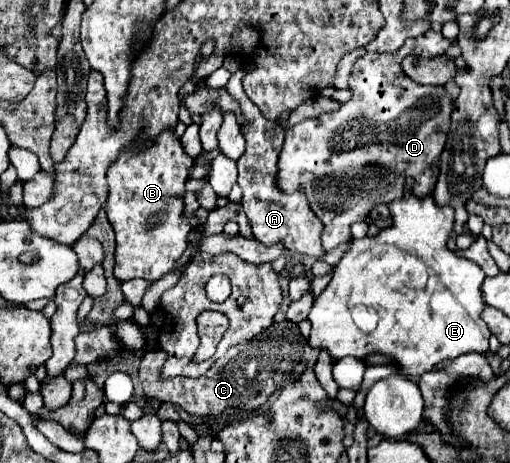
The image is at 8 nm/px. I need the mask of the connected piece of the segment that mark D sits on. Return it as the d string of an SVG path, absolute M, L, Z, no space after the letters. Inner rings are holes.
M429 29L419 37L407 39L397 53L365 53L355 61L353 73L349 77L349 101L345 101L337 111L327 111L319 117L305 119L285 131L285 143L277 161L277 187L283 193L295 193L297 189L301 189L307 195L313 213L325 225L323 245L327 251L333 251L341 243L349 241L351 225L357 221L365 221L375 205L389 205L391 201L401 199L407 179L413 179L411 191L415 197L427 197L435 189L435 181L439 175L439 157L445 147L455 101L443 87L419 85L411 81L403 73L401 61L407 55L443 55L451 43L453 41L445 39L443 33L435 33Z

